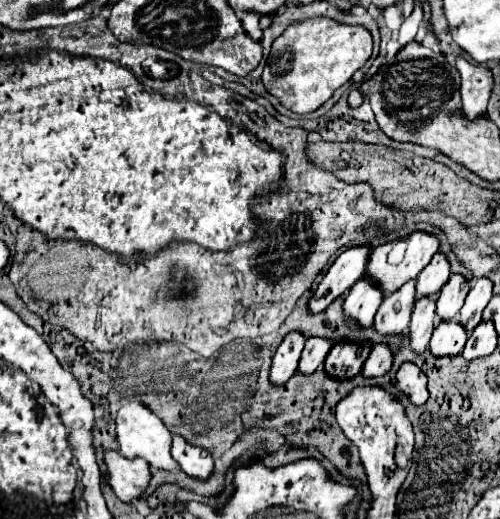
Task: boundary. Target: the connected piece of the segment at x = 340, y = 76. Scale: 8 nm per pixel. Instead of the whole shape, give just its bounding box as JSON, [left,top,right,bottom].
[262,16,372,114]

